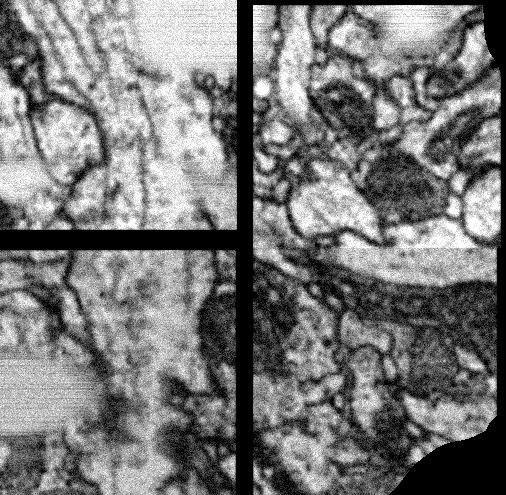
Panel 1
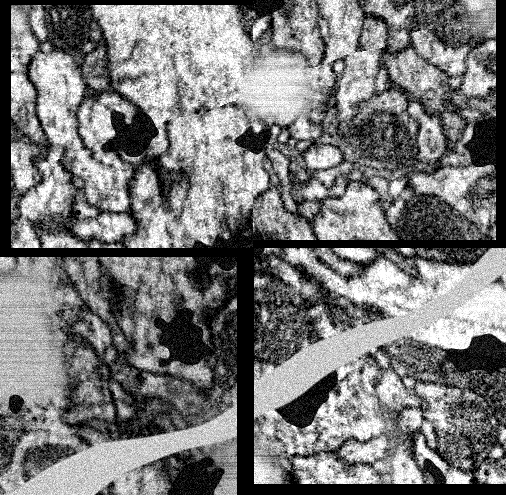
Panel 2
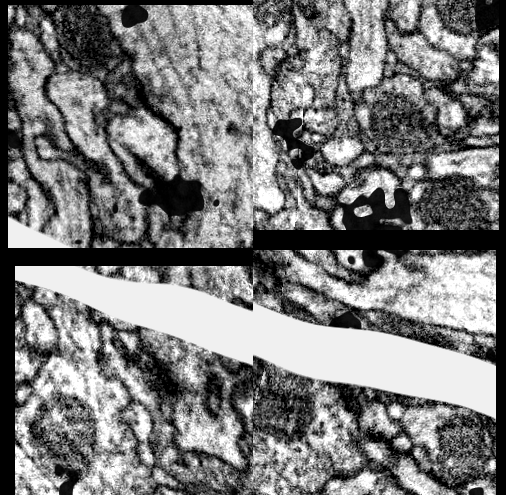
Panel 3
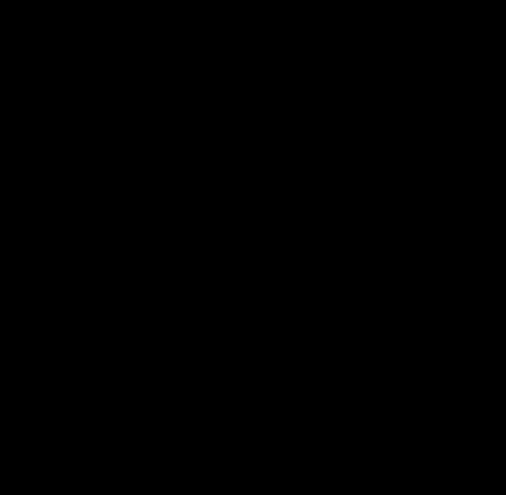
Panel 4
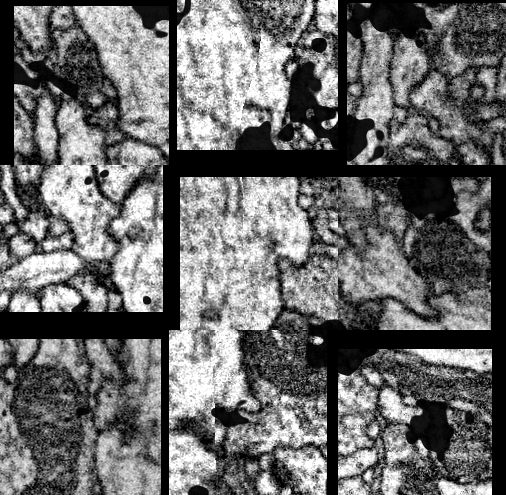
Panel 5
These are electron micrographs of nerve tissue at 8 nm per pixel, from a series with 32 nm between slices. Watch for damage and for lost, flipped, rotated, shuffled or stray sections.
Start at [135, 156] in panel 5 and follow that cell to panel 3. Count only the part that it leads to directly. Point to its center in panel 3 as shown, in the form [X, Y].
[140, 136]

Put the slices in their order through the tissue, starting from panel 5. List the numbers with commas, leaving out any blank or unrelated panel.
5, 1, 2, 3

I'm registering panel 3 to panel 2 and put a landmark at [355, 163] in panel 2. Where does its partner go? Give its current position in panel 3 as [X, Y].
[374, 153]

